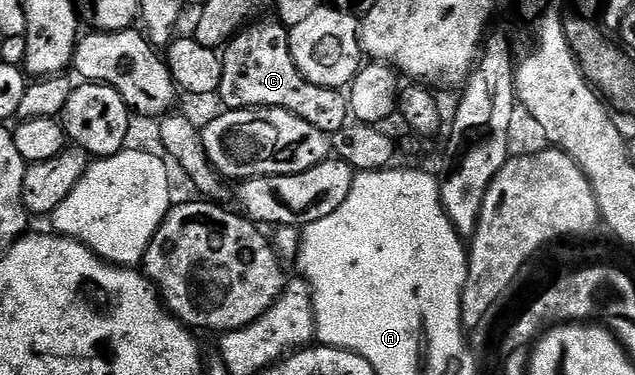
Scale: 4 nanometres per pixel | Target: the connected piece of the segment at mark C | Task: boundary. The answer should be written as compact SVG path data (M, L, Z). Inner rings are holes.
M279 21L272 22L254 22L224 44L220 52L221 80L216 94L225 102L228 110L244 111L246 107L287 109L295 113L295 117L303 117L307 125L315 125L315 129L332 137L336 131L343 130L351 119L346 92L307 81L307 77L299 73L289 52L290 28Z

